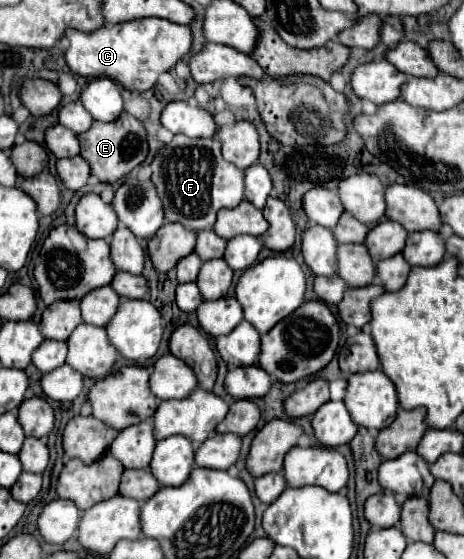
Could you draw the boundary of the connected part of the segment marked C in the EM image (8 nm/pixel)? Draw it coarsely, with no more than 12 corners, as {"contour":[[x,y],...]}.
{"contour":[[143,17],[67,29],[75,75],[147,91],[191,49],[187,25]]}

